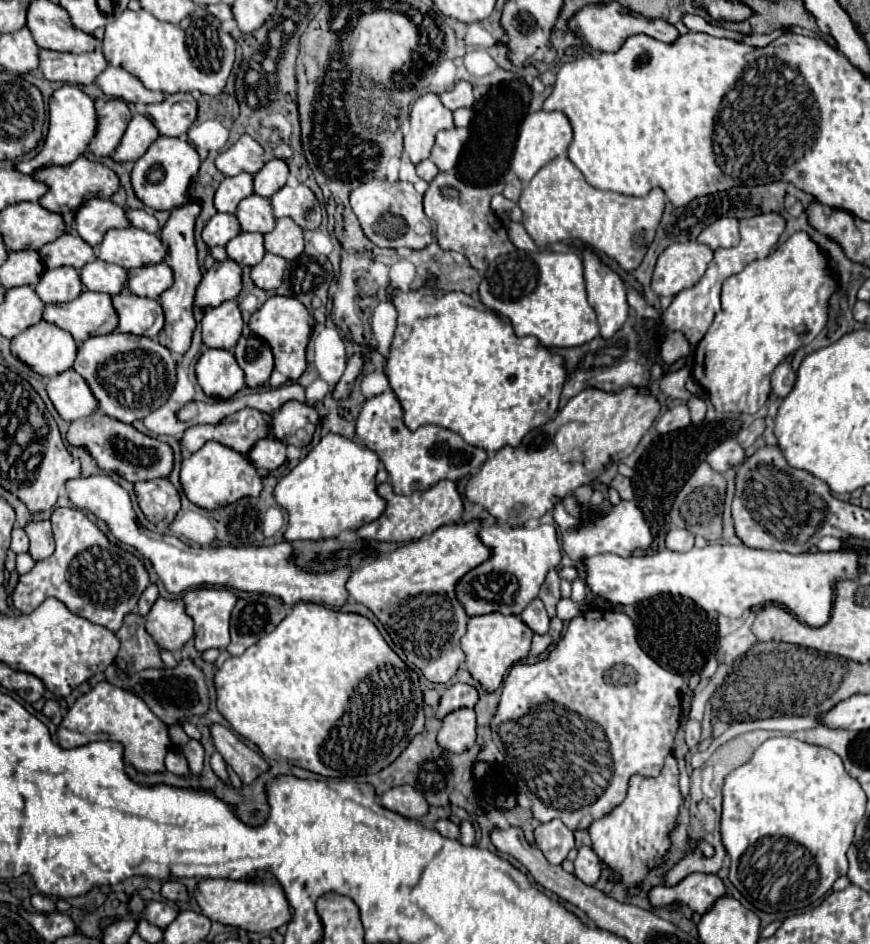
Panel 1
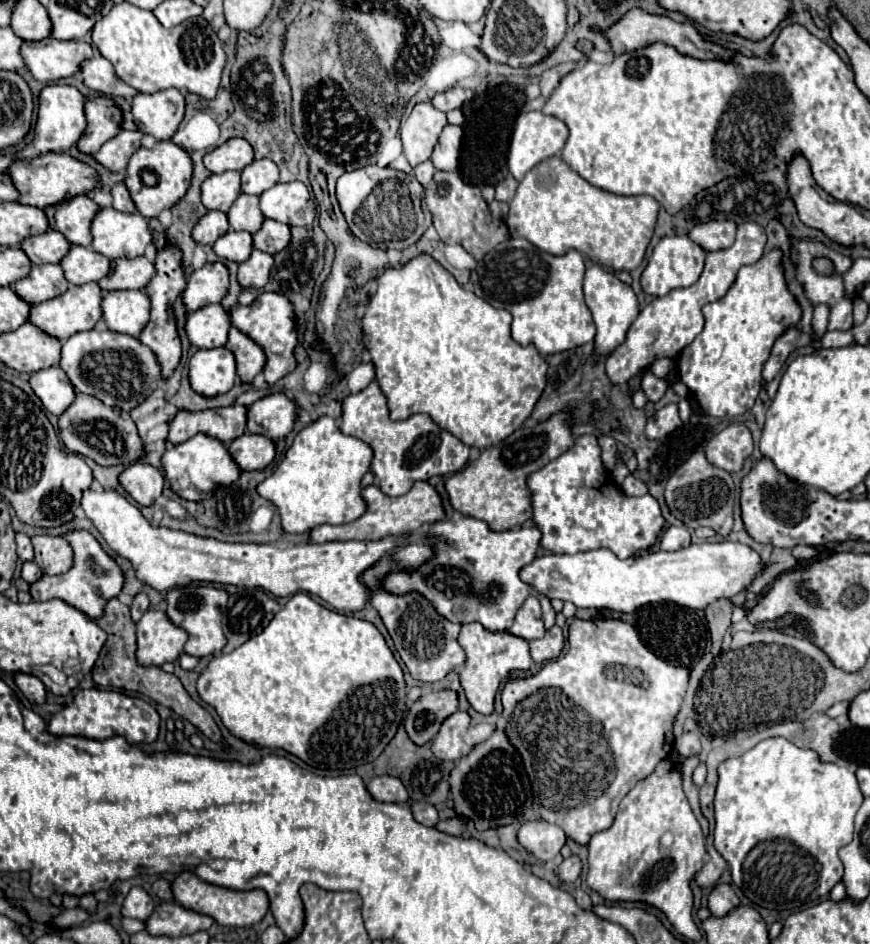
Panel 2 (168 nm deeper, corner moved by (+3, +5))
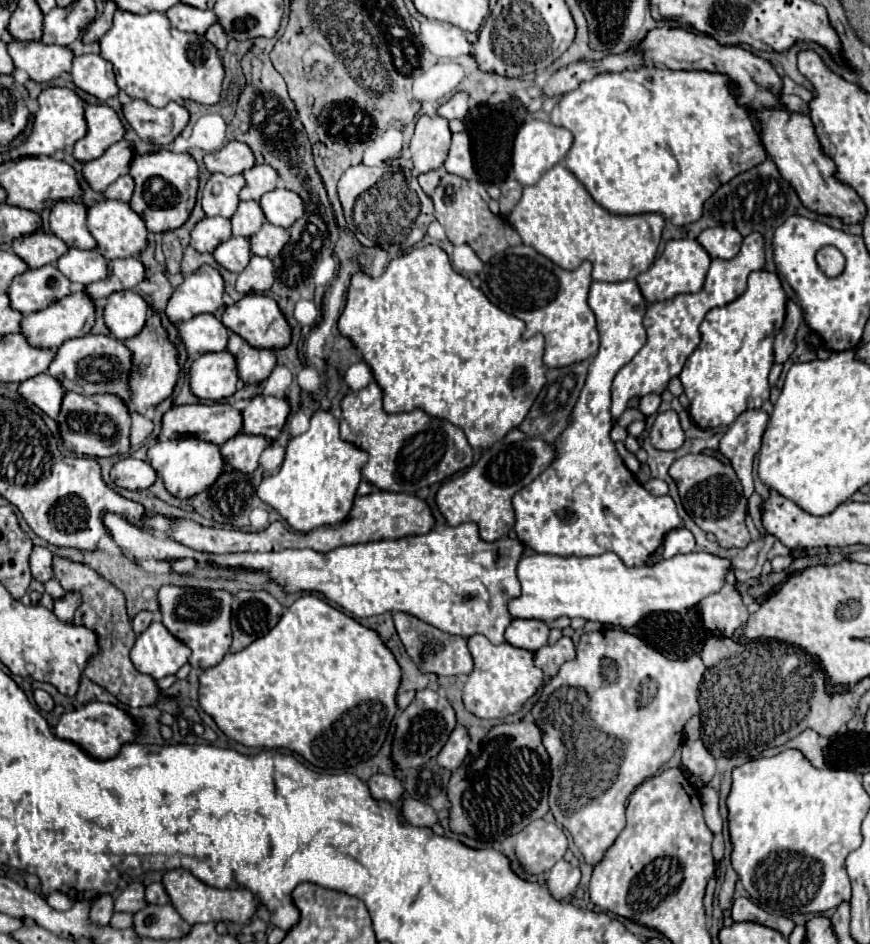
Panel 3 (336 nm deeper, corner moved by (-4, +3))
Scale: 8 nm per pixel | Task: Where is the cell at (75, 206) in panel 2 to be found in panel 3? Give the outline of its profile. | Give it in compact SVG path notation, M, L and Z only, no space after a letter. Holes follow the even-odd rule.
M60 201L50 211L50 229L68 247L96 249L96 241L86 227L86 207L74 201Z

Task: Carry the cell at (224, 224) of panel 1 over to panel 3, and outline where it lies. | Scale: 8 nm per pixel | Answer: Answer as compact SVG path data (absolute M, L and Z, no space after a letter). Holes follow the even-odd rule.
M204 217L190 231L190 245L198 253L212 253L222 241L228 241L230 237L232 237L230 219L224 219L224 217Z

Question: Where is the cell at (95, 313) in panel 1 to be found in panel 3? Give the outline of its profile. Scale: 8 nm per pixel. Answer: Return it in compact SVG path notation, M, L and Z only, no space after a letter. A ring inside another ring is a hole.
M78 291L78 293L66 295L62 301L56 301L54 305L46 307L46 309L42 309L38 313L24 315L24 319L22 319L22 335L26 337L26 341L32 347L58 349L66 339L88 335L92 325L94 325L94 303L84 291Z

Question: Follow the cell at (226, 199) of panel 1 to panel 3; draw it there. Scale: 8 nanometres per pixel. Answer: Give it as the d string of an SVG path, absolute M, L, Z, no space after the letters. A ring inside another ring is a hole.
M214 173L202 191L202 209L206 217L232 217L238 207L238 193L244 187L242 175Z

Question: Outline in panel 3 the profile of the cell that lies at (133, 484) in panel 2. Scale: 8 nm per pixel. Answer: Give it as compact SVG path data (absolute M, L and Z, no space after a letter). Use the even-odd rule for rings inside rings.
M126 457L112 465L110 477L116 483L116 487L124 487L130 491L144 491L156 481L156 471L146 461Z

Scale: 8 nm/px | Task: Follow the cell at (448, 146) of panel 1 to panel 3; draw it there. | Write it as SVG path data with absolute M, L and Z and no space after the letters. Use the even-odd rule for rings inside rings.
M454 133L452 135L452 147L450 147L450 155L448 155L444 167L448 173L454 173L454 175L464 177L464 179L476 177L468 133Z

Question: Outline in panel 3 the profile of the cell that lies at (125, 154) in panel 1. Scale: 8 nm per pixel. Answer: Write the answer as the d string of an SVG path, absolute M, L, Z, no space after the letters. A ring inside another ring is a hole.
M118 141L106 149L106 153L94 161L84 163L82 177L92 191L104 193L110 183L114 183L122 173L128 173L132 161L132 147L128 141Z

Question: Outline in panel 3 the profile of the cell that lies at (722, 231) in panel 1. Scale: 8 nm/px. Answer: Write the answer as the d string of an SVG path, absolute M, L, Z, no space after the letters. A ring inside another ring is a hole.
M714 227L714 229L704 229L698 235L698 243L708 251L712 259L732 259L740 245L742 245L742 235L736 229L724 229L724 227Z

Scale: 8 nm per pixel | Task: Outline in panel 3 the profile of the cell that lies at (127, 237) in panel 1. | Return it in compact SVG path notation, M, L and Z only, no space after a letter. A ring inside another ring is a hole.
M104 199L104 201L88 207L86 225L98 243L98 251L106 257L106 261L112 261L118 257L138 257L140 251L148 245L148 241L146 241L148 231L146 231L144 221L124 201Z

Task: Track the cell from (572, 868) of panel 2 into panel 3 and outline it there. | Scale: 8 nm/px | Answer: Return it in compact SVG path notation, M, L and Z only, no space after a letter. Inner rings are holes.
M558 861L546 875L546 887L556 901L572 895L580 881L580 869L572 867L568 861Z

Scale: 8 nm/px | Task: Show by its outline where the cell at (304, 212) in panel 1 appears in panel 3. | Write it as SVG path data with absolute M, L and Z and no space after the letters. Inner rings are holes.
M284 187L268 191L260 199L260 207L262 207L268 223L284 227L284 229L288 229L304 213L302 199Z

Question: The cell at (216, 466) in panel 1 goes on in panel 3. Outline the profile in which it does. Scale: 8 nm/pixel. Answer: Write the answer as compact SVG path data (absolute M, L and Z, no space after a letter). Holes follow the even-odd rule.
M160 437L156 445L148 449L148 461L158 473L158 477L164 481L166 489L178 497L178 499L188 499L206 487L210 487L218 475L222 473L224 461L220 455L218 445L206 443L198 437L180 437L180 439L164 439Z

